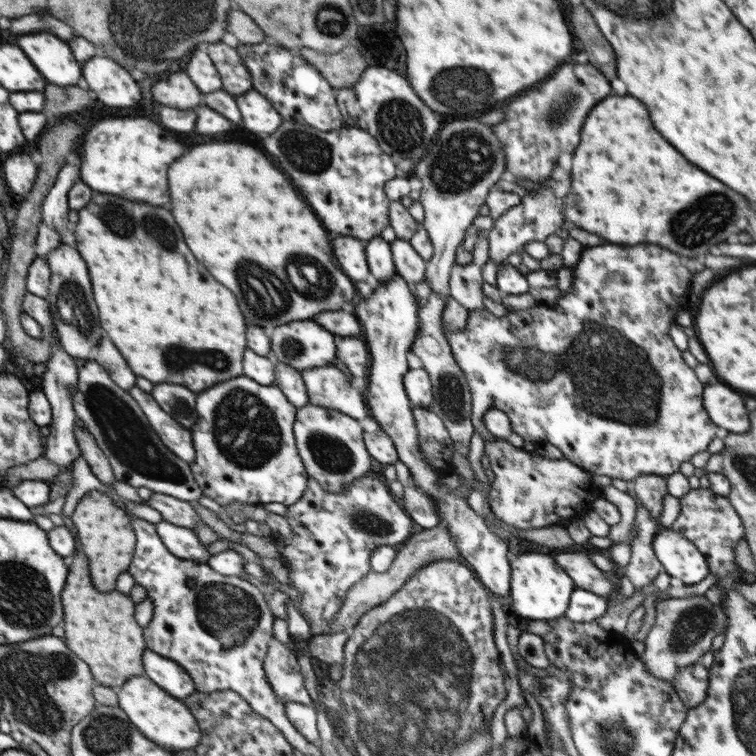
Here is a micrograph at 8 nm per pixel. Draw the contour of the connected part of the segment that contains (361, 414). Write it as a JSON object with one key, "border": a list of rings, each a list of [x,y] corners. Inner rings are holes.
{"border":[[[339,364],[306,369],[302,374],[310,403],[338,410],[358,421],[371,416],[364,393],[352,386],[348,371]]]}

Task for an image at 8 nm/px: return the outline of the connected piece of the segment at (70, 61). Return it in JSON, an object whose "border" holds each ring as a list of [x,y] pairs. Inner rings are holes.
{"border":[[[26,34],[18,38],[18,46],[32,56],[35,67],[42,73],[50,84],[56,86],[74,86],[82,78],[82,68],[74,60],[66,42],[56,36],[42,34]]]}

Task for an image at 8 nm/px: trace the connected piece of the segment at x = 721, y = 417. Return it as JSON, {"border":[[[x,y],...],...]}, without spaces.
{"border":[[[706,384],[702,402],[710,420],[730,433],[744,433],[750,429],[748,410],[742,396],[724,384]]]}

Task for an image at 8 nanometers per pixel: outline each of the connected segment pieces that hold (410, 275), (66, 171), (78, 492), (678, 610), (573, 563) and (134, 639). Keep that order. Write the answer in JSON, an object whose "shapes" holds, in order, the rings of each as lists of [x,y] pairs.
{"shapes":[[[[397,239],[392,242],[391,252],[397,274],[400,274],[408,285],[415,286],[425,280],[426,261],[408,241]]],[[[76,152],[76,158],[68,162],[60,169],[56,183],[50,188],[42,202],[42,223],[52,231],[59,233],[60,243],[75,245],[76,240],[73,234],[73,227],[68,221],[68,192],[74,186],[74,176],[78,178],[78,166],[80,166],[80,152]]],[[[80,452],[80,455],[74,459],[74,468],[71,472],[71,478],[73,478],[72,487],[66,495],[65,503],[63,504],[64,514],[61,516],[72,516],[74,508],[78,504],[78,501],[91,490],[97,490],[101,493],[111,493],[113,486],[108,486],[104,482],[100,482],[94,473],[92,472],[88,461],[84,458],[84,455]]],[[[705,594],[692,595],[686,598],[669,597],[656,606],[656,619],[644,639],[644,654],[640,656],[647,674],[672,684],[681,668],[691,666],[709,652],[712,641],[717,634],[725,633],[729,616],[724,604],[712,604]]],[[[562,552],[554,556],[556,564],[568,572],[568,576],[574,580],[578,588],[586,589],[598,596],[608,599],[610,595],[616,594],[617,590],[609,577],[603,574],[593,562],[590,562],[588,554],[580,552]]],[[[78,552],[68,568],[66,586],[62,590],[64,606],[64,630],[66,640],[72,644],[72,652],[84,660],[99,685],[120,688],[130,676],[144,675],[142,670],[142,652],[146,647],[143,628],[134,620],[134,606],[129,595],[120,592],[102,594],[92,588],[88,574],[88,558]]]]}

